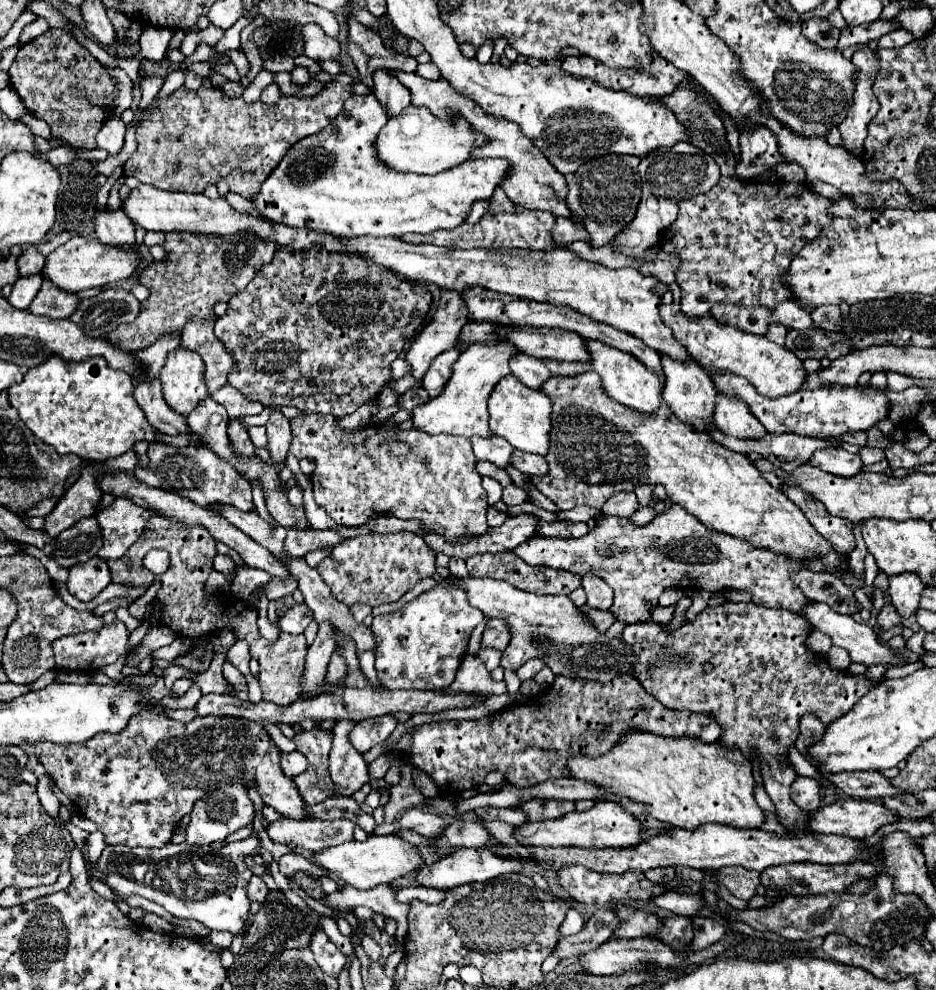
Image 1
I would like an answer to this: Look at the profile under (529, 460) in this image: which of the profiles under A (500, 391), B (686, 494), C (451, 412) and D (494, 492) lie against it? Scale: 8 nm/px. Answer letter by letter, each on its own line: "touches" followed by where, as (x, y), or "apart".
A: touches (528, 452)
B: touches (547, 469)
C: apart
D: apart

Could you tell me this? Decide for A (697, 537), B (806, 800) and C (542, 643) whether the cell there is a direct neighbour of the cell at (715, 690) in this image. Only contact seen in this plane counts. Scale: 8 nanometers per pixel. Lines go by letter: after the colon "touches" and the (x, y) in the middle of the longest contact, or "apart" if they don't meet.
A: touches (774, 607)
B: touches (793, 801)
C: touches (631, 650)

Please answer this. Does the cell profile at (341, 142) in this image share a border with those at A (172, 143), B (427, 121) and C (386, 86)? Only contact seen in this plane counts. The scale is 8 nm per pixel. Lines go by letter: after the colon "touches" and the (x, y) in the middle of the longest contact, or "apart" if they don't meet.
A: touches (296, 143)
B: touches (406, 171)
C: touches (381, 104)

